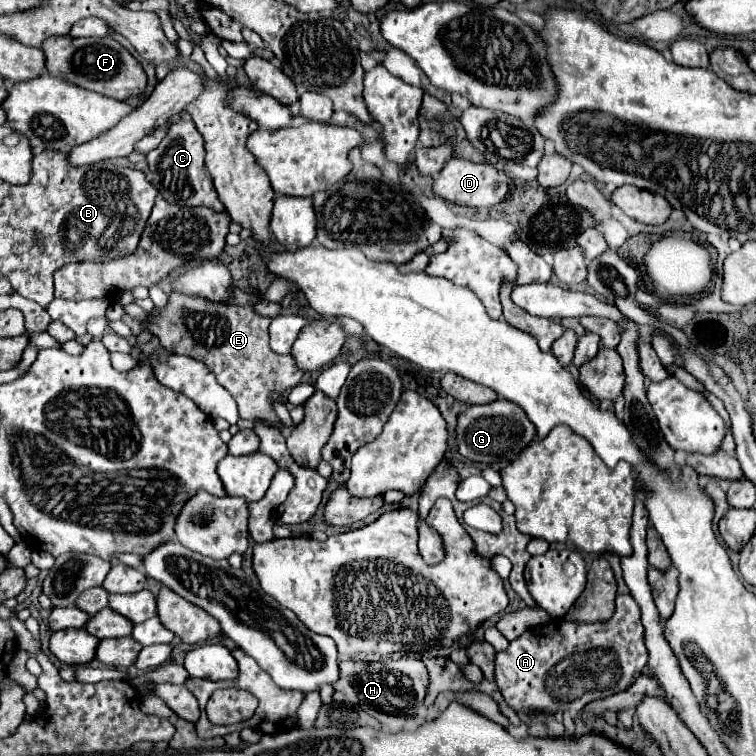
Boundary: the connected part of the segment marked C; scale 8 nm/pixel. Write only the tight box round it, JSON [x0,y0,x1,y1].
[147,121,225,213]

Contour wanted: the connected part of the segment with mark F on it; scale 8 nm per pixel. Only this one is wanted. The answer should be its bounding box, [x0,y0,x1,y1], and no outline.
[43,37,147,101]

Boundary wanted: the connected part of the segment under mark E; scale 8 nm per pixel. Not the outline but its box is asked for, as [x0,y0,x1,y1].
[147,293,303,425]

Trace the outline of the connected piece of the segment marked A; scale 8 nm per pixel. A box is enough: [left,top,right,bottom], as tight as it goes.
[495,595,647,715]

